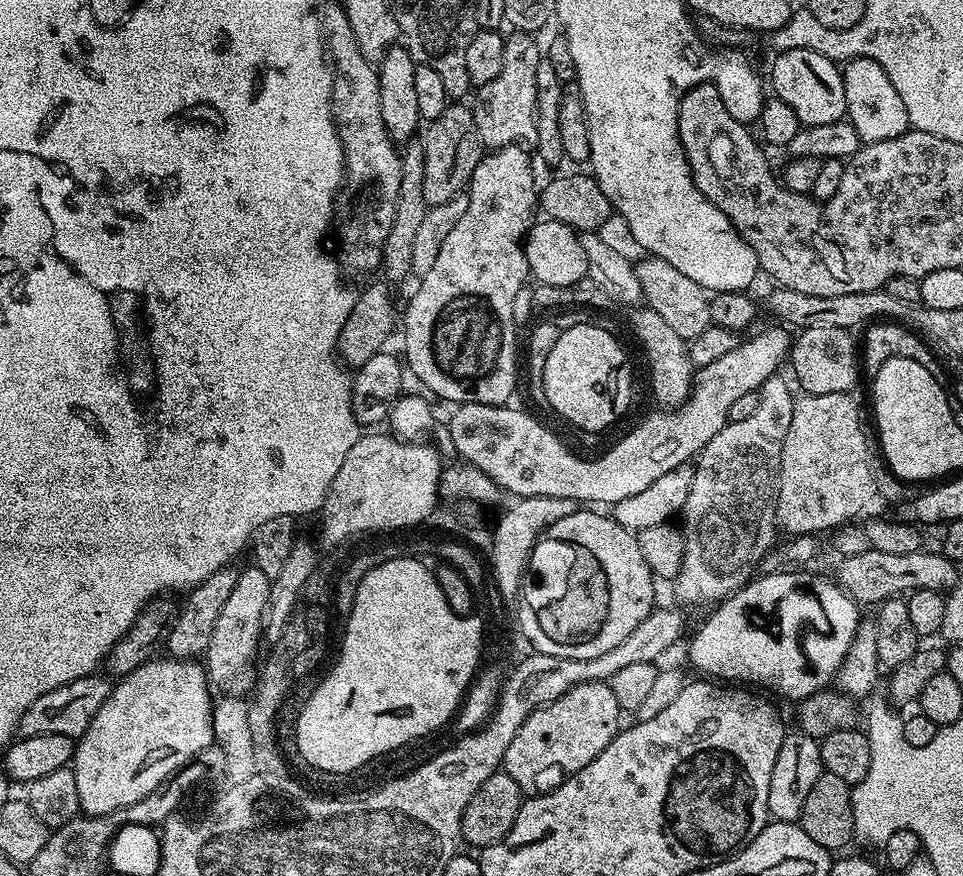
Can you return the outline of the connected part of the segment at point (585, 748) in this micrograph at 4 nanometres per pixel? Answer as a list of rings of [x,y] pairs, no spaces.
[[[586,682],[585,684],[576,684],[562,698],[554,702],[545,704],[544,707],[534,710],[526,722],[514,734],[514,742],[510,742],[510,750],[506,750],[502,770],[518,782],[521,793],[524,794],[543,794],[554,790],[564,780],[569,780],[582,766],[594,762],[606,746],[615,738],[616,733],[622,727],[622,709],[618,706],[618,698],[614,698],[614,690],[611,683],[608,682]]]

